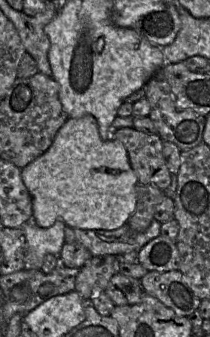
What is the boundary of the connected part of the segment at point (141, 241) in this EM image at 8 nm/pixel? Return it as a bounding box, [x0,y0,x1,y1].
[74,220,161,256]

